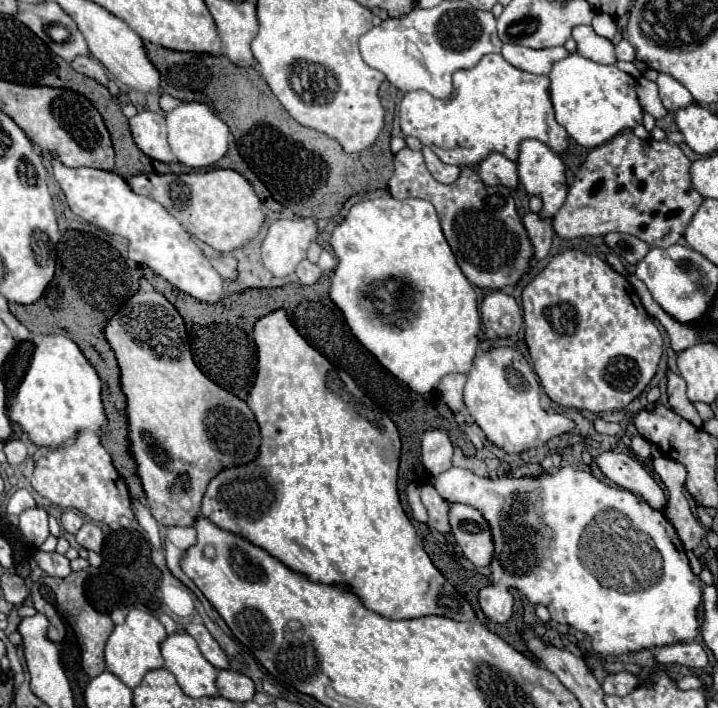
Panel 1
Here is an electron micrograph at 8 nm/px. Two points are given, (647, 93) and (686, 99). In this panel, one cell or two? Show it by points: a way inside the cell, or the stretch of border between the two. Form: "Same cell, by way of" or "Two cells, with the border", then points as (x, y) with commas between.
Two cells, with the border (655, 81), (659, 90), (659, 95), (662, 104), (664, 105), (664, 108), (666, 108), (667, 113)

